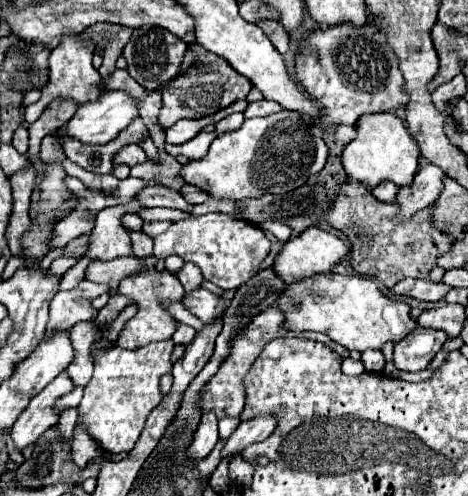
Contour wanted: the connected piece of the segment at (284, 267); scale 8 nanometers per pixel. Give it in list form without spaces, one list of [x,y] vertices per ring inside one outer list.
[[[309,226],[305,232],[301,232],[297,238],[291,238],[283,248],[281,252],[277,254],[275,258],[275,272],[279,274],[279,278],[283,278],[287,284],[293,284],[293,282],[301,282],[305,278],[311,278],[315,274],[327,274],[331,272],[331,268],[335,264],[339,264],[343,260],[345,254],[349,254],[349,244],[347,240],[331,234],[331,232],[325,232],[323,228],[319,226]]]

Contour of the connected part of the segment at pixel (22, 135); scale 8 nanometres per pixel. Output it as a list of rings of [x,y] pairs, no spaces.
[[[17,128],[15,136],[13,136],[13,146],[15,146],[17,152],[21,152],[21,154],[27,152],[29,142],[27,142],[27,130],[25,130],[25,128]]]

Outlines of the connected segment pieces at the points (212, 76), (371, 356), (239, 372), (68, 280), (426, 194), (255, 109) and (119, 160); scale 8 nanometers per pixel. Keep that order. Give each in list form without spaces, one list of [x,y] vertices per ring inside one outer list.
[[[205,48],[199,50],[197,62],[183,74],[181,78],[175,78],[171,86],[167,86],[163,94],[163,108],[159,112],[159,122],[167,130],[181,118],[201,118],[215,114],[217,110],[233,104],[235,100],[241,100],[249,94],[251,82],[243,78],[239,72],[235,72],[221,56],[207,52]]]
[[[367,350],[367,352],[361,354],[361,362],[365,364],[365,370],[367,372],[379,374],[382,372],[386,360],[381,350]]]
[[[273,306],[261,314],[257,314],[253,318],[253,322],[241,332],[235,336],[235,340],[231,342],[231,354],[229,358],[223,362],[223,366],[219,368],[219,372],[209,380],[209,384],[203,388],[203,394],[201,394],[201,408],[207,412],[207,410],[213,410],[217,414],[217,418],[239,418],[239,414],[243,412],[243,406],[245,406],[245,390],[241,386],[241,380],[243,376],[247,374],[247,370],[251,368],[251,364],[255,362],[255,358],[263,352],[263,346],[267,346],[267,342],[279,338],[279,336],[289,336],[291,332],[285,328],[285,314]]]
[[[85,260],[68,269],[59,282],[59,290],[73,290],[85,278]]]
[[[425,164],[415,174],[415,180],[407,188],[399,188],[397,204],[401,206],[403,218],[409,218],[417,210],[433,204],[443,190],[445,172],[435,164]]]
[[[259,100],[259,102],[251,102],[245,110],[245,118],[255,118],[255,116],[269,116],[273,112],[279,112],[281,106],[271,102],[271,100]]]
[[[129,144],[125,148],[121,148],[113,160],[113,164],[127,164],[127,166],[135,166],[137,162],[145,162],[147,156],[143,152],[141,146],[137,144]]]

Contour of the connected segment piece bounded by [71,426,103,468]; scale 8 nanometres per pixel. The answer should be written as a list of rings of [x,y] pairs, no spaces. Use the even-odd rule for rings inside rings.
[[[77,426],[75,428],[75,438],[73,438],[73,450],[71,450],[71,454],[73,454],[73,462],[79,468],[85,468],[87,462],[91,458],[99,458],[103,454],[103,450],[91,440],[91,436],[85,430],[81,430]]]

